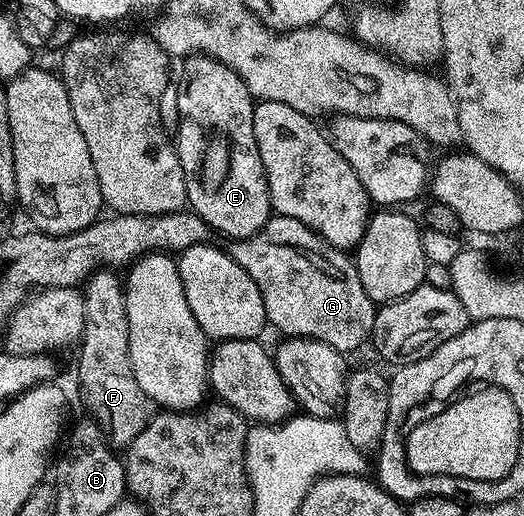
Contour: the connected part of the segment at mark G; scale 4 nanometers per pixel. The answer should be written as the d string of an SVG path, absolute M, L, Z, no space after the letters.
M270 215L269 221L259 231L241 240L233 240L227 251L232 260L239 262L239 266L251 274L251 282L259 286L266 321L285 332L281 334L286 337L306 336L327 342L327 346L346 354L352 354L364 340L366 343L372 337L377 308L367 290L363 290L363 282L359 282L354 257L348 251L331 246L303 222L286 216Z

